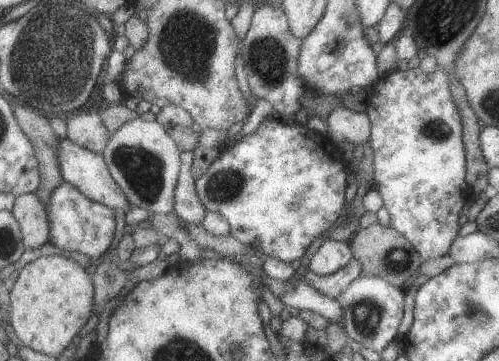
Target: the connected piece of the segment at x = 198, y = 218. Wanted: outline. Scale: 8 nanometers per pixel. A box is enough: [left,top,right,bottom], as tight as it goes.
[174,151,208,226]

